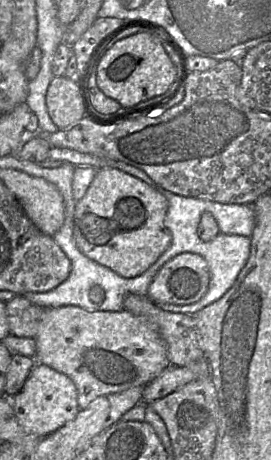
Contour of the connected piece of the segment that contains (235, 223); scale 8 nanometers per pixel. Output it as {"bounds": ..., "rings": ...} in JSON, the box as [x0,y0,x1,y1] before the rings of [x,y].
{"bounds":[186,201,255,237],"rings":[[[214,201],[186,207],[197,208],[196,221],[200,223],[203,213],[210,213],[216,220],[220,233],[250,237],[255,226],[252,205],[224,204]]]}

